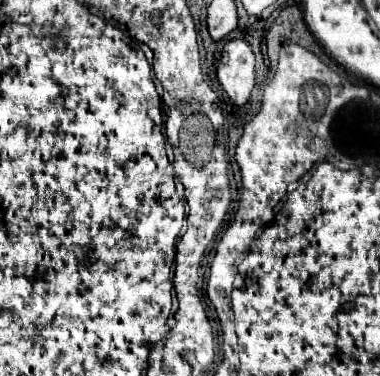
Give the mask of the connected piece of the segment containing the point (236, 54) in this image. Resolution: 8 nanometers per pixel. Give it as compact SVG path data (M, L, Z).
M235 38L225 44L217 66L217 78L233 104L247 104L255 86L255 56L245 40Z

